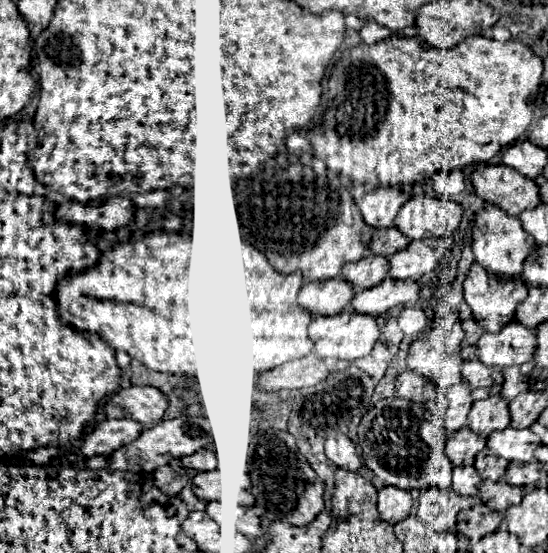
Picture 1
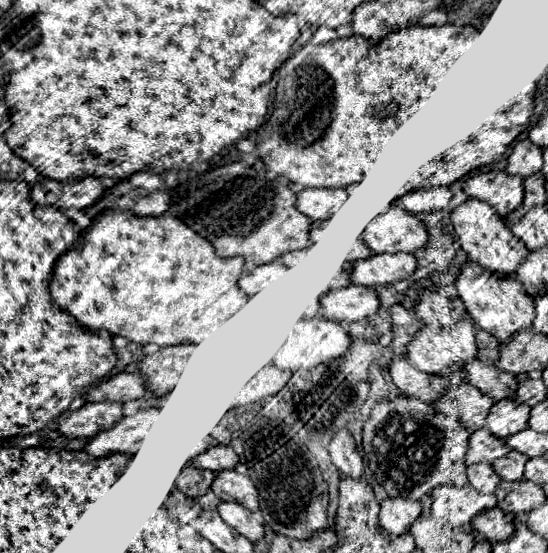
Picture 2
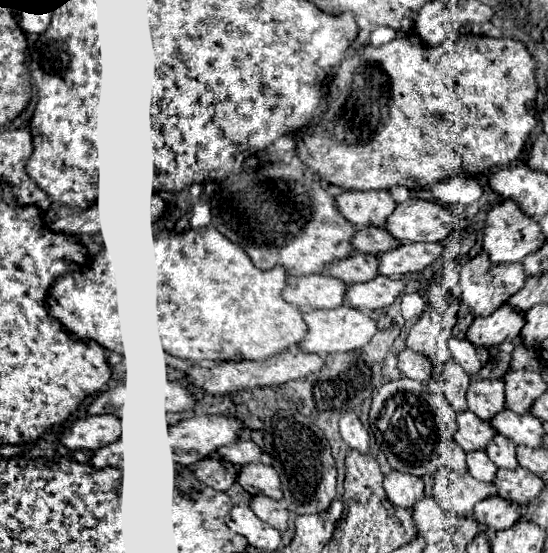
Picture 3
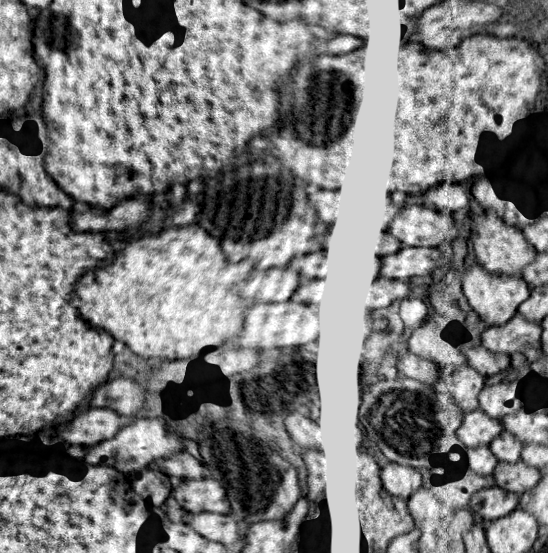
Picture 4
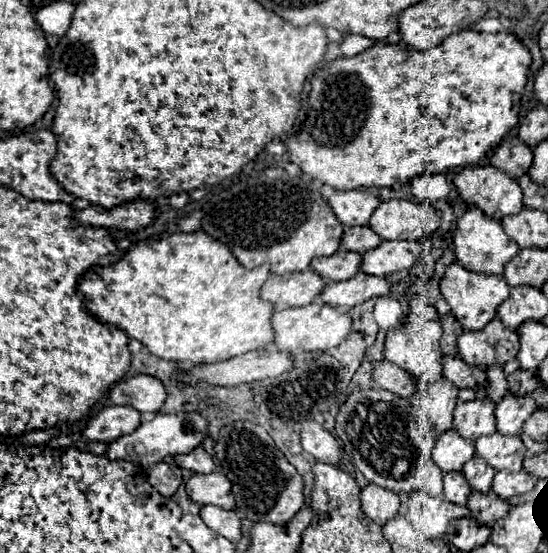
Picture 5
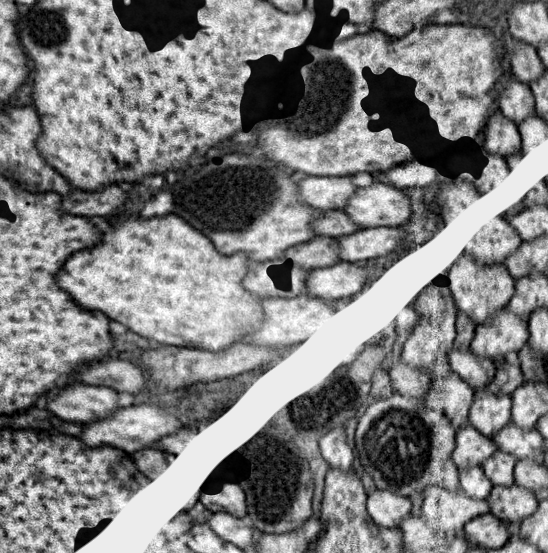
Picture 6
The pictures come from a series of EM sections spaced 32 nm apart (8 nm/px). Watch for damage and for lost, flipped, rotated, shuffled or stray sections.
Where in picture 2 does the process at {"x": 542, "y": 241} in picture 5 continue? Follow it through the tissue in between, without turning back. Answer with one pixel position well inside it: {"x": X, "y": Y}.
{"x": 540, "y": 226}

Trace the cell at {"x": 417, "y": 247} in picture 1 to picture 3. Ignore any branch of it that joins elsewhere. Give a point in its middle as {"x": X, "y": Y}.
{"x": 417, "y": 256}

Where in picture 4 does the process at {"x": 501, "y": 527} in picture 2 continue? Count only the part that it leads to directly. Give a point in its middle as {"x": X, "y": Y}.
{"x": 492, "y": 503}

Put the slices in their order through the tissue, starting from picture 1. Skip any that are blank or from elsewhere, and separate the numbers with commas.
1, 5, 4, 3, 6, 2

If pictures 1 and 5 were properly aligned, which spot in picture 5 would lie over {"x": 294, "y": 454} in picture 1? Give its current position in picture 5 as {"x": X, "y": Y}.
{"x": 268, "y": 451}

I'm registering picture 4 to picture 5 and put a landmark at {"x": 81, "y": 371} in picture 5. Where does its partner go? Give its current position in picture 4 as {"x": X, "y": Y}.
{"x": 71, "y": 376}

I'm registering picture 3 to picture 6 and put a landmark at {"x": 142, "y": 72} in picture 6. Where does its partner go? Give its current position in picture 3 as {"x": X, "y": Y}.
{"x": 180, "y": 78}

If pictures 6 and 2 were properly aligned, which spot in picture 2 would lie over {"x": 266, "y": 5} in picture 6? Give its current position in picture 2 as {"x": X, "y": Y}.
{"x": 261, "y": 9}

